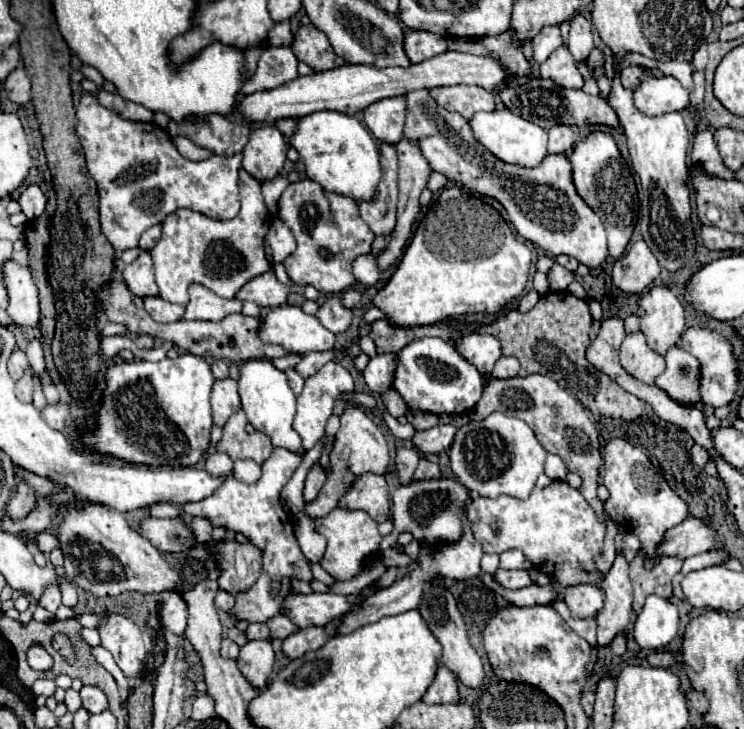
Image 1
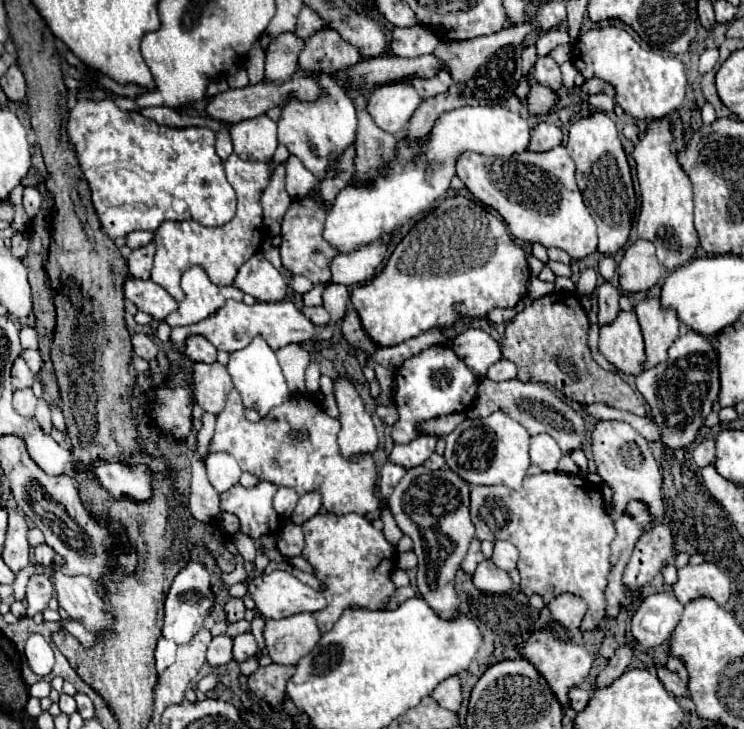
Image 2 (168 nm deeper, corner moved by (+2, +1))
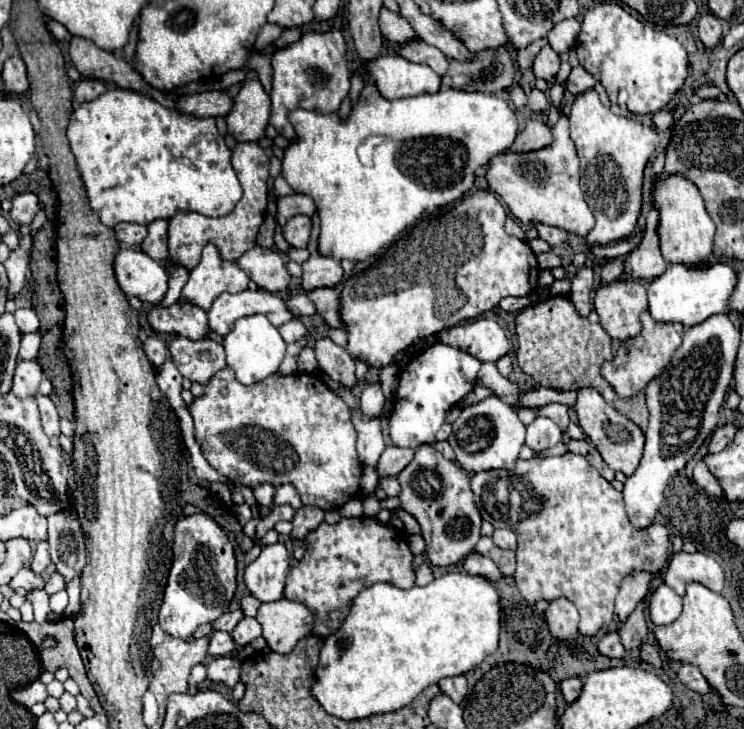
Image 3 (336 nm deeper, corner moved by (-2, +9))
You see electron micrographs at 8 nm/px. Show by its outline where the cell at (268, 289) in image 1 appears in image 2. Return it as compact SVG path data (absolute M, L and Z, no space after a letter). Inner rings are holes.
M262 254L252 256L238 270L234 286L238 290L242 290L244 294L250 294L262 302L282 300L286 296L286 288L288 288L282 274Z

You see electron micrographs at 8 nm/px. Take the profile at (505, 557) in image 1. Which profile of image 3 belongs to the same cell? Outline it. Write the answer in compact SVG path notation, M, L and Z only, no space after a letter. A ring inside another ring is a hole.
M494 530L492 540L498 548L504 548L504 550L514 550L516 548L516 534L512 530Z

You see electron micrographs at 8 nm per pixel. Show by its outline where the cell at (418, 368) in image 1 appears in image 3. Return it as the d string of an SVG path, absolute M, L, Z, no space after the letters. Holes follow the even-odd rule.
M440 342L414 356L400 370L400 386L390 416L392 442L402 448L416 448L426 442L432 444L436 432L446 422L446 412L476 386L478 370L480 360L460 348L452 348Z

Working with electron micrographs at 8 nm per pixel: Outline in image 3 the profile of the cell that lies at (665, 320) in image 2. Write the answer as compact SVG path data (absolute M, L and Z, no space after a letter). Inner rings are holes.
M646 310L642 314L642 330L638 336L622 340L620 348L616 350L616 356L602 364L602 376L604 380L614 388L614 392L620 398L634 398L640 392L646 390L648 382L662 374L662 370L668 366L672 354L682 344L684 326L682 324L656 324Z

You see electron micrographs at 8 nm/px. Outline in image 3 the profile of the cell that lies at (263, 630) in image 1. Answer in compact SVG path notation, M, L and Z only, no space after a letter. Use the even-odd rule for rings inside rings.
M236 610L236 612L226 612L222 614L218 620L212 622L212 628L214 630L224 630L224 632L232 632L232 628L238 624L238 620L244 616L242 610Z

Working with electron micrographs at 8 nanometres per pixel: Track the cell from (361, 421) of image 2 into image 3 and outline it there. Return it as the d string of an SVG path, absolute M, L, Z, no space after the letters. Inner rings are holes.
M318 338L314 344L314 354L320 370L326 372L332 380L344 384L346 388L352 388L356 384L354 360L342 346L334 344L330 338Z

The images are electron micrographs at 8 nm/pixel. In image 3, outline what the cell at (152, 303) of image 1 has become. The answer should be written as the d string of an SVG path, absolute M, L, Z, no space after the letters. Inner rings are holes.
M122 248L114 258L114 274L120 290L142 302L158 304L168 290L164 266L142 250Z

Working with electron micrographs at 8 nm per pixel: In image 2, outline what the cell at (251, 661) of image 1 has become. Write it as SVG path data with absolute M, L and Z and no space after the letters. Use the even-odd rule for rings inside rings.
M240 634L234 638L234 660L238 664L256 658L256 654L258 654L258 644L252 634Z

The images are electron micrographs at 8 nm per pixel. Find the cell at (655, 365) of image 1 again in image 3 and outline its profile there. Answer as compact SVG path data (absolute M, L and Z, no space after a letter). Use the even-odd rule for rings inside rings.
M640 280L600 282L594 296L594 308L602 328L612 338L632 338L640 332L640 314L648 308L646 288Z

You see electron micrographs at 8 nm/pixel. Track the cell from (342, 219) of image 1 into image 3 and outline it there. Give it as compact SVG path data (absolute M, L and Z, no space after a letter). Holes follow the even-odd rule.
M294 216L282 226L282 234L286 242L294 248L306 248L310 242L310 218L308 216Z

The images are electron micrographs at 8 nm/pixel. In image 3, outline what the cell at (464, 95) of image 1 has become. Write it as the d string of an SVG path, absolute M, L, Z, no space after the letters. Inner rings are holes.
M414 38L406 44L402 44L398 48L398 54L410 62L418 62L418 64L428 64L436 74L444 76L448 70L448 58L434 46L426 44L420 38Z

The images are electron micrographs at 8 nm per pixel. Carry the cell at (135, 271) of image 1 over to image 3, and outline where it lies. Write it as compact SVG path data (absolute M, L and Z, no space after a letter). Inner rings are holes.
M154 220L148 224L148 236L142 242L142 250L156 262L168 256L168 220Z

